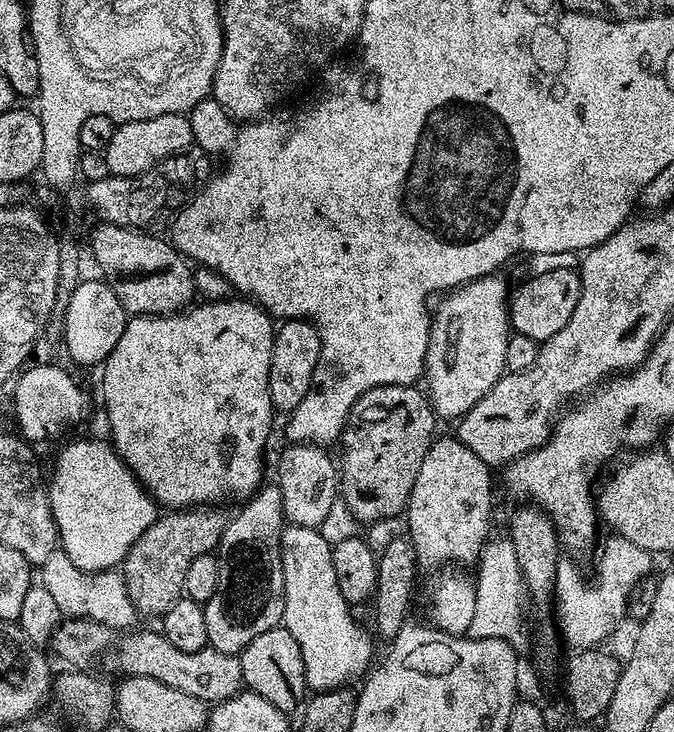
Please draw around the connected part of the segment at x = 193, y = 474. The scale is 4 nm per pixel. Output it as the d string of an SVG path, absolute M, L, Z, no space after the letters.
M247 298L196 302L187 310L174 312L171 316L132 316L129 319L126 330L122 330L122 338L118 338L118 346L114 346L114 350L102 365L104 412L108 415L108 428L112 431L112 447L140 480L140 485L152 495L157 505L167 506L172 510L179 510L185 506L216 506L221 503L219 500L243 501L261 487L265 479L264 447L268 444L268 435L272 432L272 416L274 417L274 409L270 402L270 354L275 337L273 317L255 300Z

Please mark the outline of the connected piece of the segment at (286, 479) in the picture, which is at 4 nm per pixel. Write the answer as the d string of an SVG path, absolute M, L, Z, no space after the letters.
M289 443L280 456L280 480L282 510L285 521L297 528L319 529L330 506L338 498L338 464L328 457L329 449L315 444Z

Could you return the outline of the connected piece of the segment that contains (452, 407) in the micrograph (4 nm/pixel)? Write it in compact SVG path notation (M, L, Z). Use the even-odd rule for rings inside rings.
M493 274L460 285L431 317L423 379L428 380L426 395L437 417L466 415L505 375L510 284L508 288L507 282L500 278Z

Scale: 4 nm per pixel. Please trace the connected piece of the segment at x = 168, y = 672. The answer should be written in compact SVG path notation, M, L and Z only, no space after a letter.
M128 630L121 635L124 637L120 640L120 668L125 677L149 676L166 686L174 686L174 690L182 690L182 694L190 694L190 698L205 702L228 700L244 688L239 656L222 654L222 650L210 646L197 652L178 650L178 646L170 646L163 631L140 631Z

